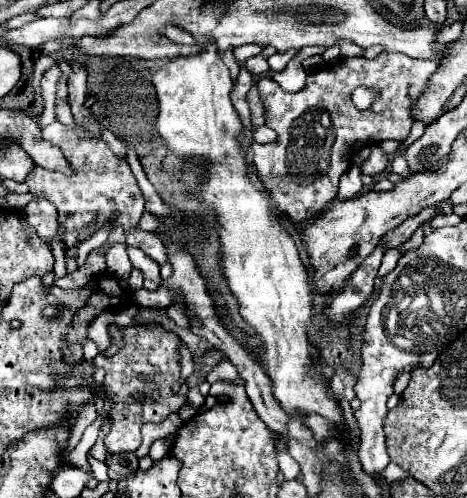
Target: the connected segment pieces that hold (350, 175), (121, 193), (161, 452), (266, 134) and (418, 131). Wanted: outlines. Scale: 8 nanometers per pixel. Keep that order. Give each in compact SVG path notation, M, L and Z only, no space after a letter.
M353 165L339 181L339 191L337 191L337 199L339 201L347 201L351 197L357 197L363 189L363 183L361 183L361 169L357 165Z
M59 121L51 123L49 127L43 129L43 139L51 141L55 147L59 147L63 151L73 173L65 175L65 173L49 171L49 169L35 165L25 183L29 185L31 195L35 195L37 199L47 199L57 207L59 225L65 229L63 243L67 247L75 247L79 241L79 233L85 227L91 227L93 233L105 225L123 227L127 245L143 249L145 255L149 255L155 263L165 265L169 261L169 257L167 257L167 251L165 251L165 245L161 243L161 239L155 233L139 229L139 219L143 215L145 201L143 201L143 193L141 193L127 161L119 159L103 139L91 137L81 127L69 129L69 127L61 125Z
M166 438L156 440L150 447L149 455L155 462L163 458L169 452L169 447L166 443Z
M267 125L253 127L251 131L253 131L253 141L257 141L257 143L273 143L277 139L277 133Z
M415 121L413 123L410 134L399 147L401 154L404 153L405 149L407 149L409 145L411 145L413 142L415 142L417 139L419 139L424 134L425 128L426 126L423 122Z

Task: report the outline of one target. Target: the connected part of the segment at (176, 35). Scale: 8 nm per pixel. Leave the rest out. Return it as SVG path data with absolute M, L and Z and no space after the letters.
M171 23L165 25L163 37L167 37L167 39L173 41L173 43L183 43L183 45L195 45L195 43L197 43L195 37L193 37L189 31L185 31L185 29L177 27L177 25L171 25Z

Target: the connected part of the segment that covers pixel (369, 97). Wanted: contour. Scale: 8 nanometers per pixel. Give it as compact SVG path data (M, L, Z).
M357 87L355 91L353 91L353 103L359 107L359 109L367 109L369 105L371 105L371 101L375 101L377 99L377 95L375 95L377 91L375 89L367 89L367 87Z

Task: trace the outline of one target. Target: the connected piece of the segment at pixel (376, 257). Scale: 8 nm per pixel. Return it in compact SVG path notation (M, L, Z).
M379 243L373 249L373 253L359 265L359 269L355 273L351 273L351 277L345 281L343 289L333 293L333 301L325 311L325 315L333 323L341 323L347 313L355 311L359 305L363 305L365 301L371 299L373 287L375 287L373 281L377 277L377 271L379 271L385 251L387 249L383 249L383 243Z

